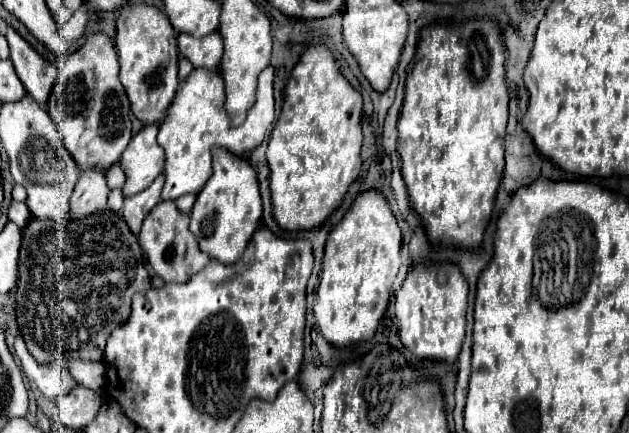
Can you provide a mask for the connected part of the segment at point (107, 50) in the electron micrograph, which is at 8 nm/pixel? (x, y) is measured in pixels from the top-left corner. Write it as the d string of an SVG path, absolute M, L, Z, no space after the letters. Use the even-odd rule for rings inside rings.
M106 33L84 37L84 45L70 53L54 81L48 113L60 129L64 147L80 169L100 165L104 171L120 161L124 147L132 135L130 101L118 79L118 55Z

